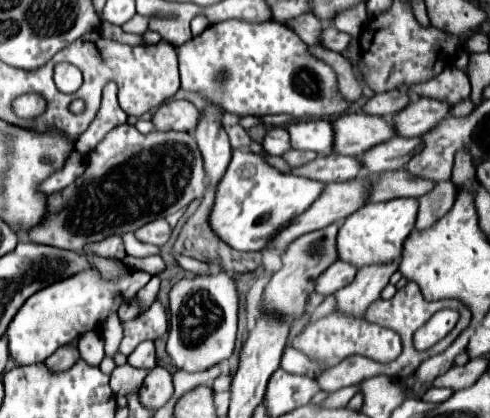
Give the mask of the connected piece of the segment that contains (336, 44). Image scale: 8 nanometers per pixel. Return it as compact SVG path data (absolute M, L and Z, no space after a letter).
M325 28L323 34L321 34L321 44L329 50L335 50L335 52L343 52L347 50L349 42L353 40L353 36L345 34L345 32L339 32L335 28Z

